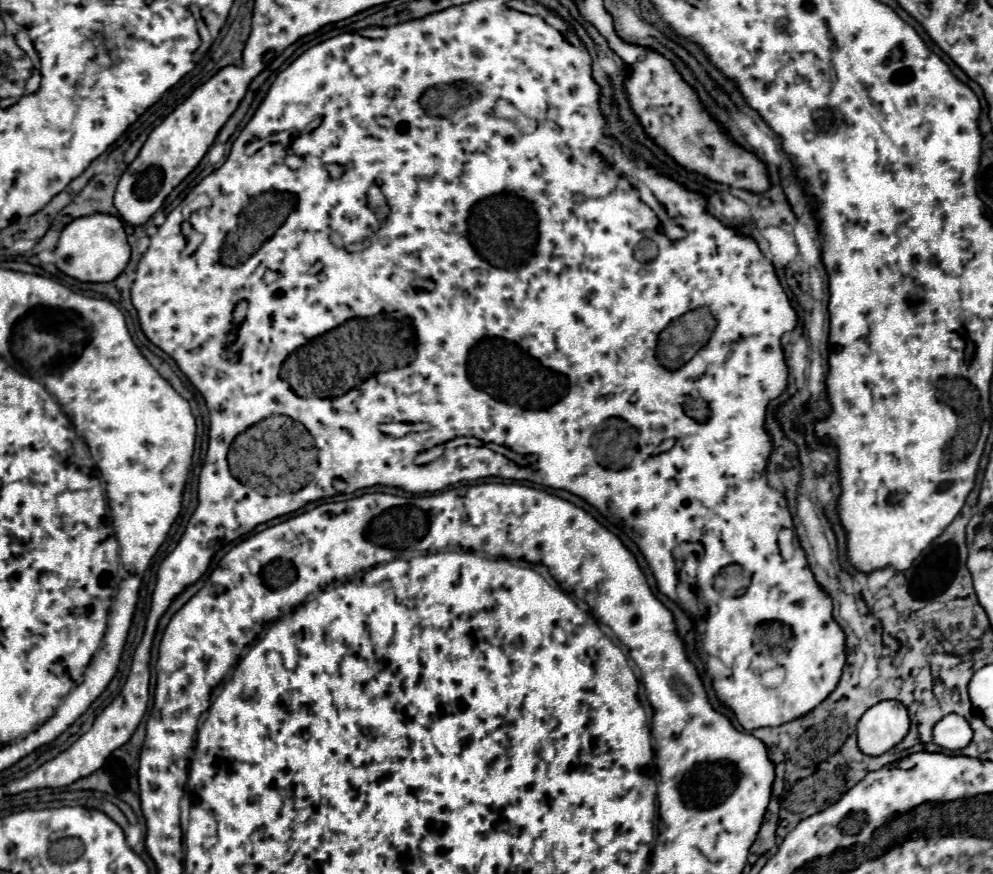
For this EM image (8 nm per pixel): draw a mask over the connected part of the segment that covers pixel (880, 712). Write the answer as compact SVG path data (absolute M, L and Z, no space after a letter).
M880 701L858 721L858 747L866 755L882 755L906 737L910 729L908 711L900 701Z

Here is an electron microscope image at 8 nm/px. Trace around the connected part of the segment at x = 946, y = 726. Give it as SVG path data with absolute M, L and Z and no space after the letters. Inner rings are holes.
M956 713L946 715L934 727L934 743L942 749L958 751L972 741L972 729L968 721Z

